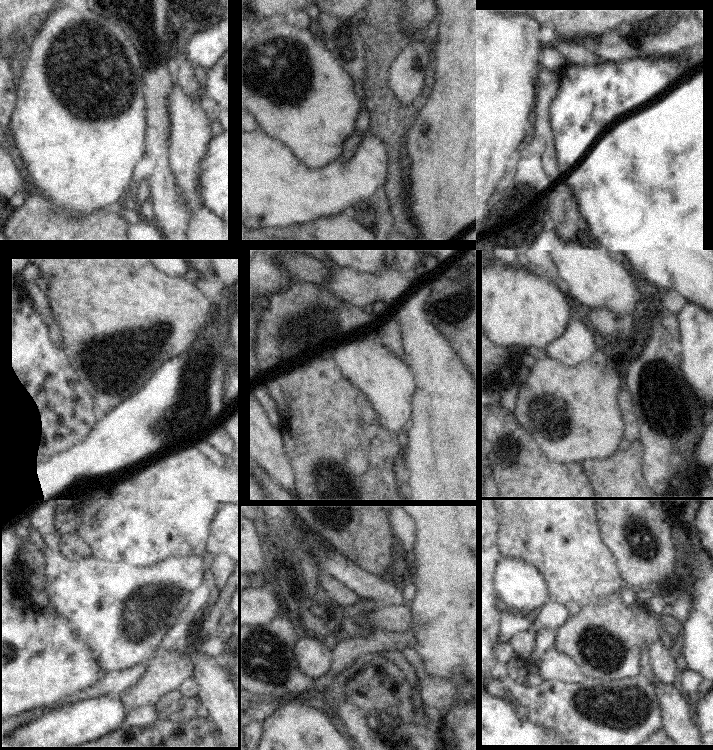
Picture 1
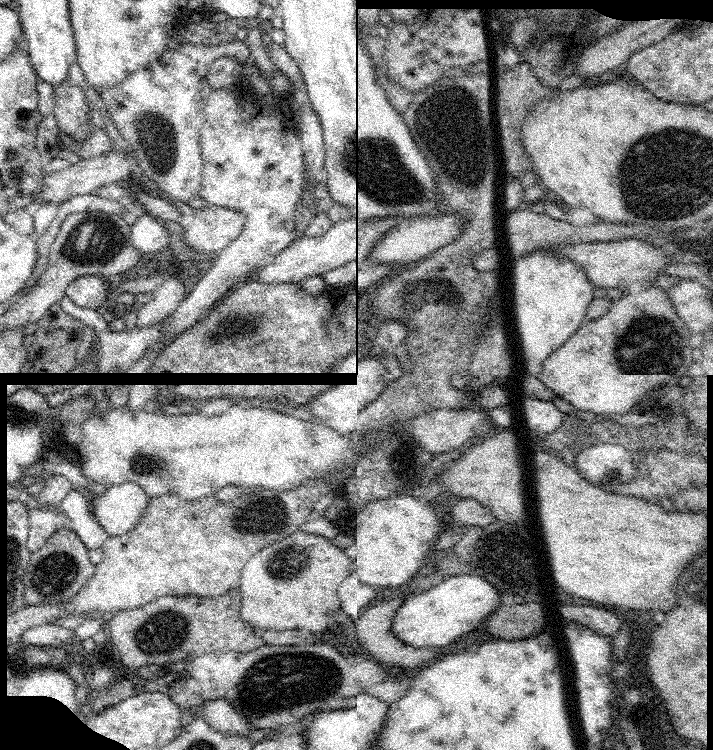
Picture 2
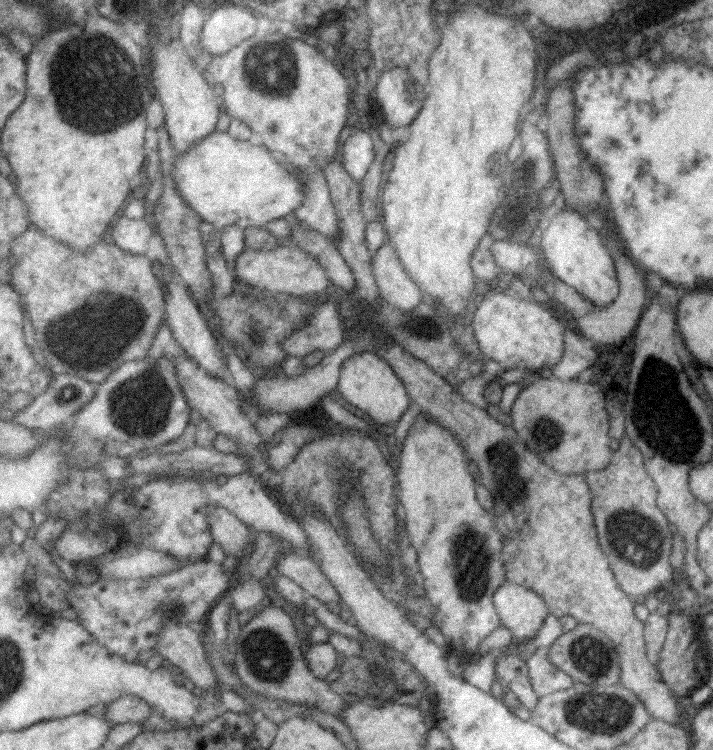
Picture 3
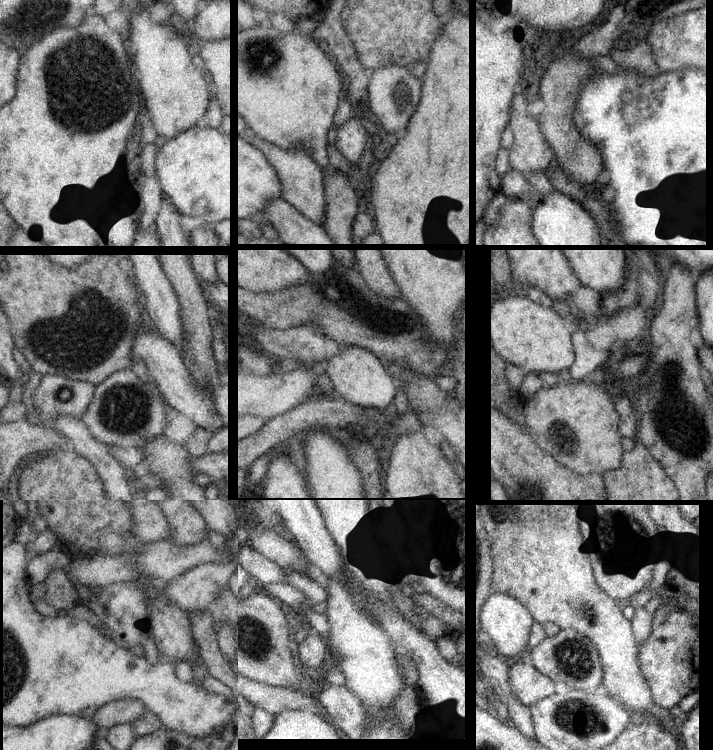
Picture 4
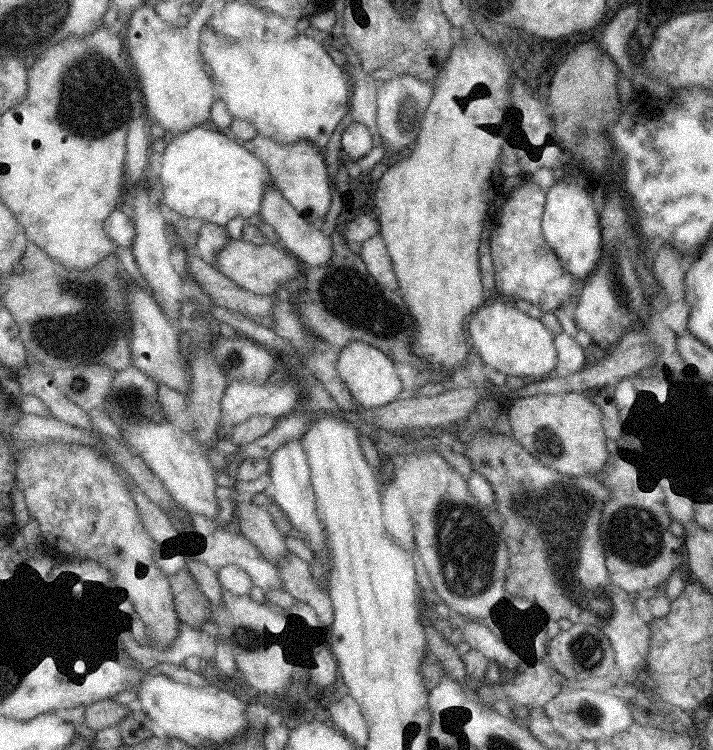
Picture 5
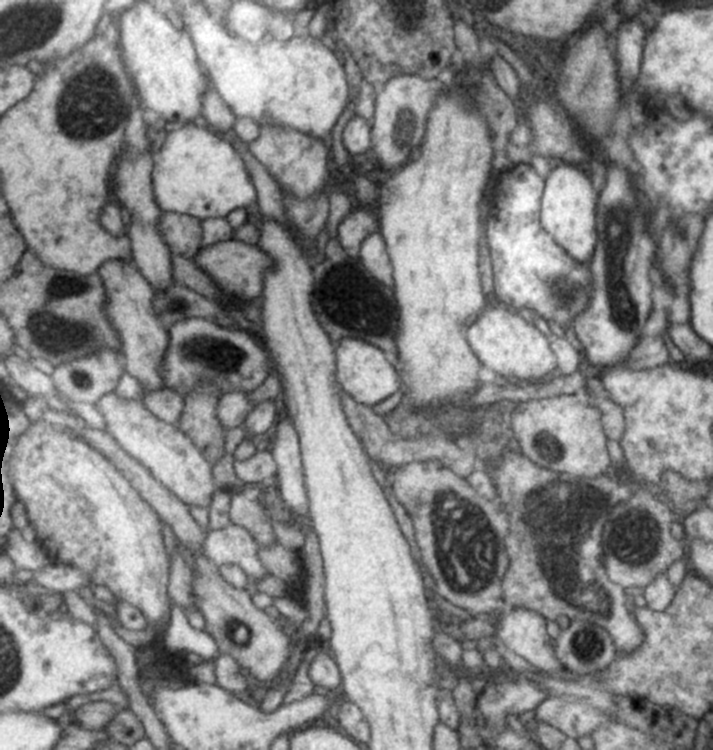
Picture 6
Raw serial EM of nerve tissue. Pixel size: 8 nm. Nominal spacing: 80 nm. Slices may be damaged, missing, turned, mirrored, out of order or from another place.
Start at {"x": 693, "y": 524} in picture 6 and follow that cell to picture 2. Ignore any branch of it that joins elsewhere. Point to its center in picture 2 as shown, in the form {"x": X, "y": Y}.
{"x": 220, "y": 716}

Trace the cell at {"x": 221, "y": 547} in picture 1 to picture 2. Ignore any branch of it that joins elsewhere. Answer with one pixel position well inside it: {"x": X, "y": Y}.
{"x": 214, "y": 227}

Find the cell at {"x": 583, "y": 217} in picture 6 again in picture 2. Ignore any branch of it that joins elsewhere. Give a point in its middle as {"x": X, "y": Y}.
{"x": 455, "y": 605}

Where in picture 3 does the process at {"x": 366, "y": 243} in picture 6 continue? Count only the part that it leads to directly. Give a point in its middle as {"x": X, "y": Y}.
{"x": 395, "y": 286}

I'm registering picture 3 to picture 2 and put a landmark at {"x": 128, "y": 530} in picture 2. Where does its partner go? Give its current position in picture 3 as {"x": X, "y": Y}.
{"x": 539, "y": 593}

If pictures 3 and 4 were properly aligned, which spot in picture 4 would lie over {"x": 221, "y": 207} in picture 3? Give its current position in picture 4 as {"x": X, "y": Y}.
{"x": 213, "y": 203}

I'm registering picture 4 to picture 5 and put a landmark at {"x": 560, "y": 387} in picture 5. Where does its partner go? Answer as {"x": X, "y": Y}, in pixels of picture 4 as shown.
{"x": 575, "y": 386}

